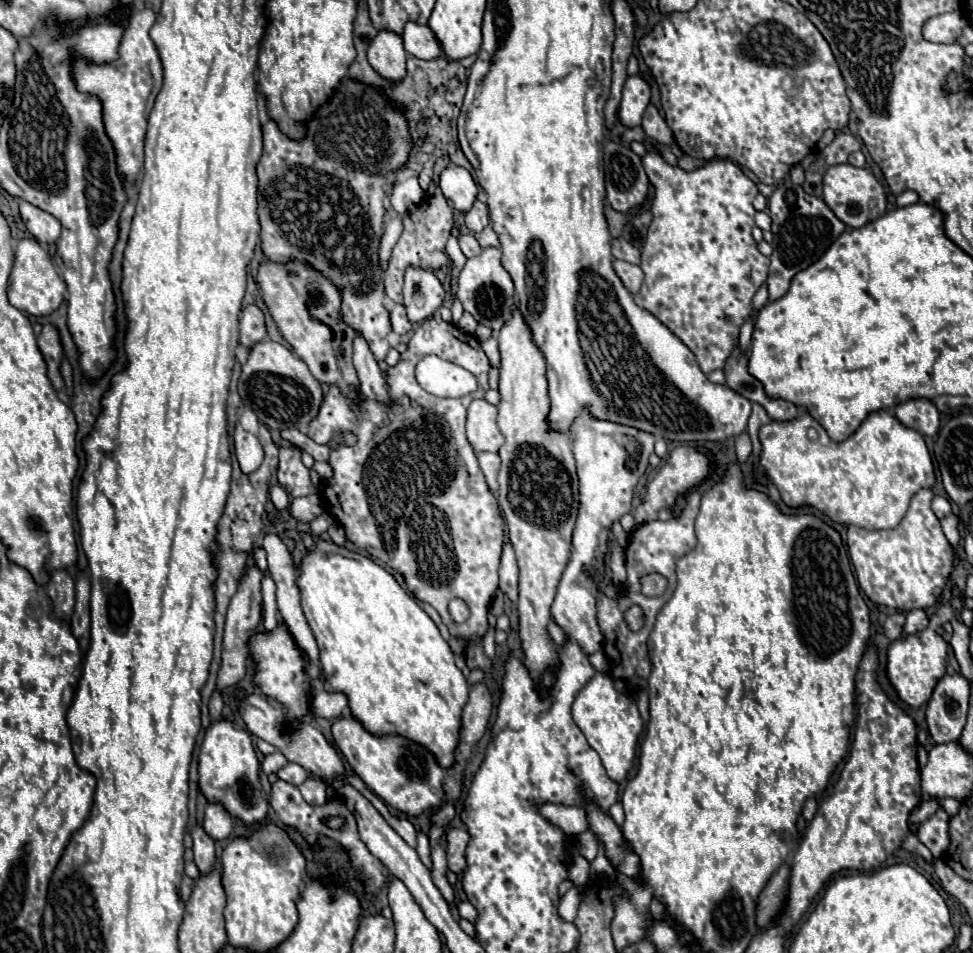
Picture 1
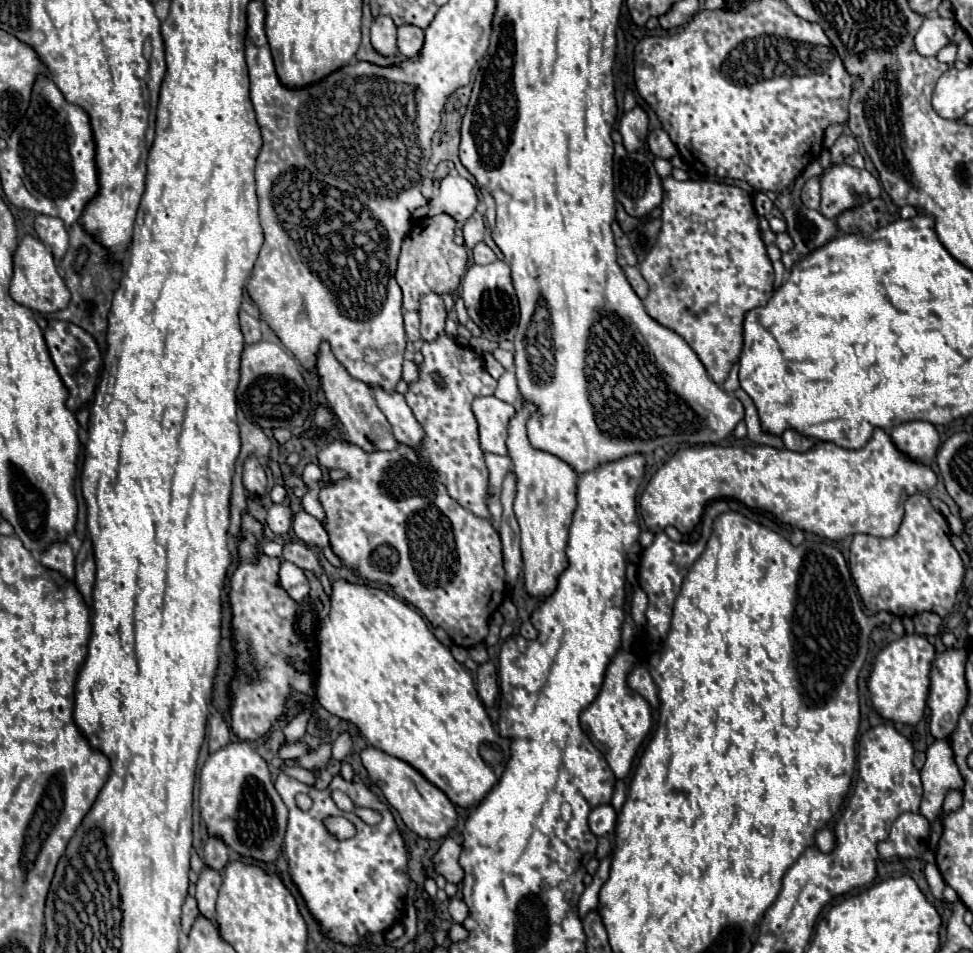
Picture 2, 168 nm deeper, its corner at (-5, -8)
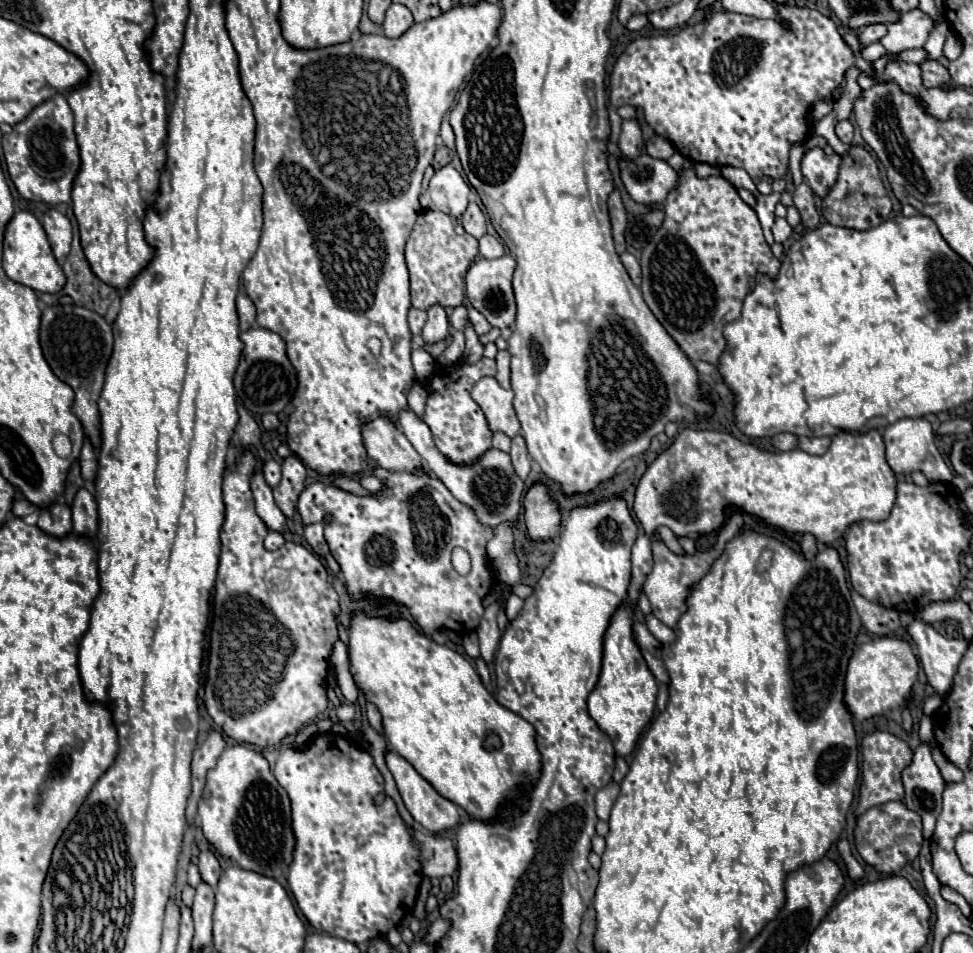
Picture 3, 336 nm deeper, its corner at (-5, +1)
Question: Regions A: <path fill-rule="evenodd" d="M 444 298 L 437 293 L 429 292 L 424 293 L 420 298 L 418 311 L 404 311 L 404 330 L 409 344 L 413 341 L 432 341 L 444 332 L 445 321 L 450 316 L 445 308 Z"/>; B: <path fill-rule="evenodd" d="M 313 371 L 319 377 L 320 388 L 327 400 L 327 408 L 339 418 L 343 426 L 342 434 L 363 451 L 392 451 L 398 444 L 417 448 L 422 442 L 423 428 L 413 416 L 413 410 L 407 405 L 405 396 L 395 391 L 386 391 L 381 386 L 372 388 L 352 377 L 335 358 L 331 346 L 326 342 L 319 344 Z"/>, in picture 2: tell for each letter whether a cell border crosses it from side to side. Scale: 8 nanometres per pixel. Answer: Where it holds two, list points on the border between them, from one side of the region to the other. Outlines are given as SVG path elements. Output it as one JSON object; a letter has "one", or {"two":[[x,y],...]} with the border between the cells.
{"A":{"two":[[418,311],[419,326],[421,340]]},"B":{"two":[[372,388],[371,391],[375,404],[390,425],[391,434],[398,443]]}}

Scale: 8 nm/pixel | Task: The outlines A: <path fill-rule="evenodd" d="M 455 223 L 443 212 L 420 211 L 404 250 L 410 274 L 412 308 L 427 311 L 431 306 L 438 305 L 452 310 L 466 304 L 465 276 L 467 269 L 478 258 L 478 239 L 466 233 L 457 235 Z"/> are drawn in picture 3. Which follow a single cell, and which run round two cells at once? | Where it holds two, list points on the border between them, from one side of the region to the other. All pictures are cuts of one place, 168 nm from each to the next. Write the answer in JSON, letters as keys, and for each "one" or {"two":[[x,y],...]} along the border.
{"A":"one"}

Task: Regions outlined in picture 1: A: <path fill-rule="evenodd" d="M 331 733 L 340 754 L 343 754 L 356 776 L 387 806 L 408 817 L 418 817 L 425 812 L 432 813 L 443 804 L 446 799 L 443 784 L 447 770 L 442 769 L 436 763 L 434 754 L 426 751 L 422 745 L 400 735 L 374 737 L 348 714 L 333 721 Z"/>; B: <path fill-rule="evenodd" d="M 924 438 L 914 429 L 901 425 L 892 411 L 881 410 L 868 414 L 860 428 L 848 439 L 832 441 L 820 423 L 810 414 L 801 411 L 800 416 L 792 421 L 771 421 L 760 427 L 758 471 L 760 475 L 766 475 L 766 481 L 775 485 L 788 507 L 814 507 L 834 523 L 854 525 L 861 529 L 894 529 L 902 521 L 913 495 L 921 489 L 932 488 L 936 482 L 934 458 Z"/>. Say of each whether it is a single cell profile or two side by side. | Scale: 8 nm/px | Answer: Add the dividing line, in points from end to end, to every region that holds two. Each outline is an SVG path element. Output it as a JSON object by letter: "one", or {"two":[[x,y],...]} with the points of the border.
{"A":"one","B":"one"}

